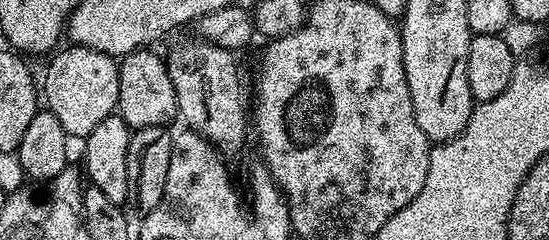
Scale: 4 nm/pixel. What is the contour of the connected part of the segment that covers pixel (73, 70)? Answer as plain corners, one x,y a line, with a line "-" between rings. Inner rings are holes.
61,47
51,57
53,60
44,72
44,84
42,80
42,100
43,103
44,100
48,103
45,104
47,111
52,112
58,122
62,122
62,130
66,130
69,137
86,138
94,130
94,126
102,122
102,118
117,111
120,65
113,57
98,50
67,47

